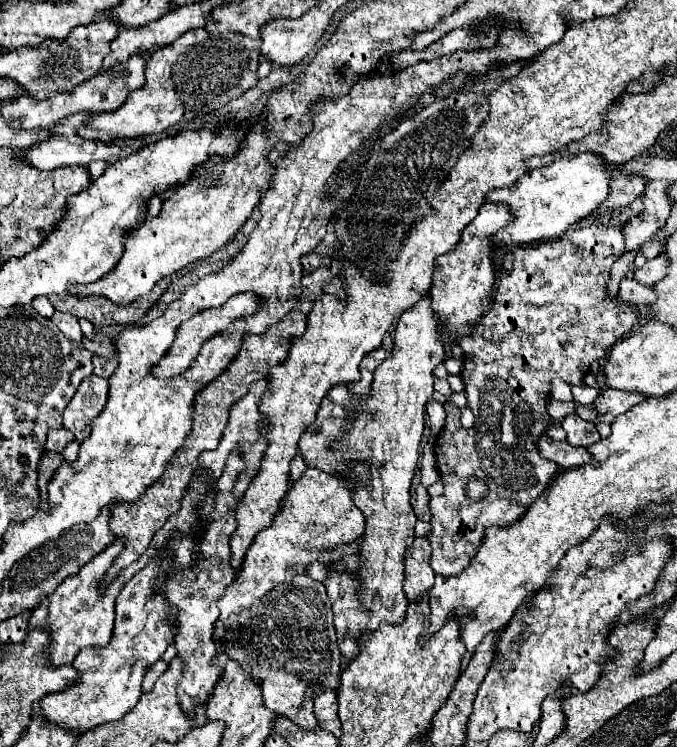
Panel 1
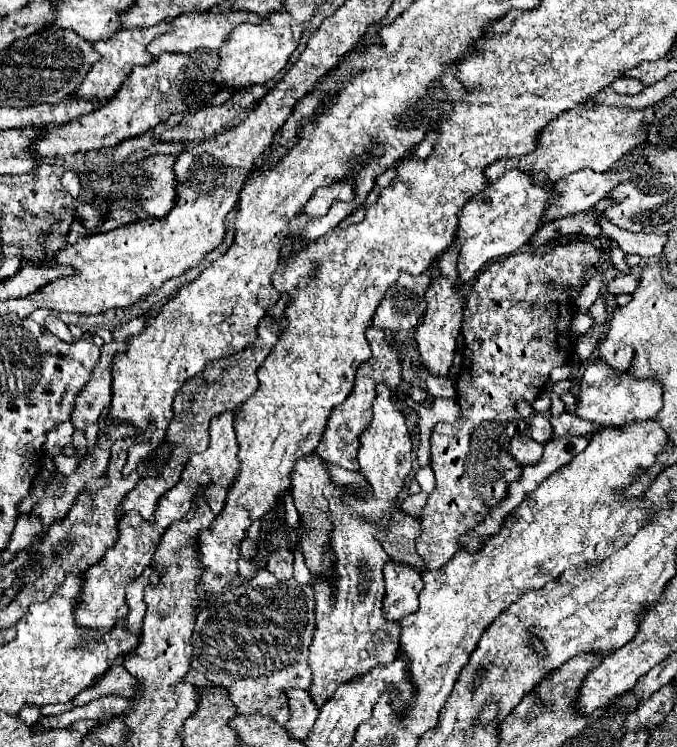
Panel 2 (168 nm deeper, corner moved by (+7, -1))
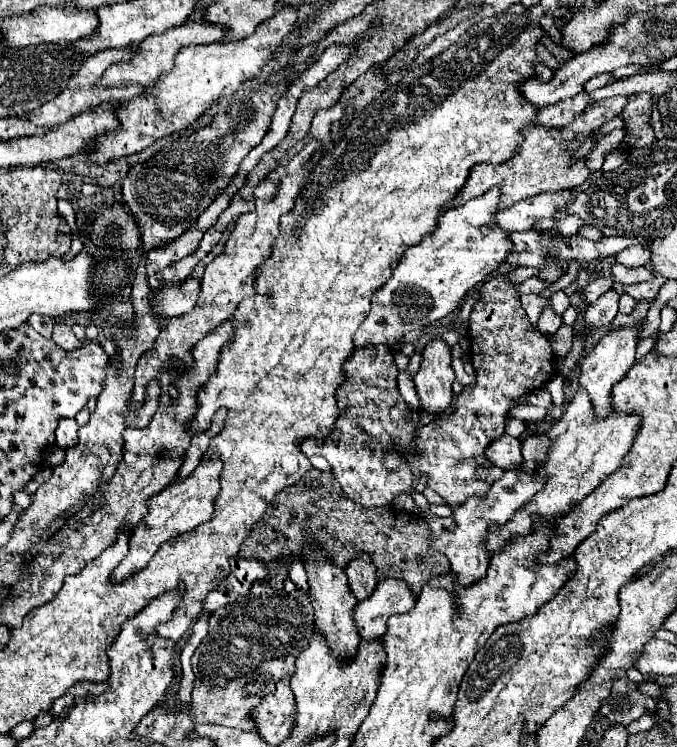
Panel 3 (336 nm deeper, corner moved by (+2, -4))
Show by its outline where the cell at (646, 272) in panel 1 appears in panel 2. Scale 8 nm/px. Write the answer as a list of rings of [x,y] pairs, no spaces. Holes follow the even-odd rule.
[[[619,275],[613,281],[607,283],[607,293],[609,295],[619,295],[619,293],[633,293],[639,285],[637,275]]]

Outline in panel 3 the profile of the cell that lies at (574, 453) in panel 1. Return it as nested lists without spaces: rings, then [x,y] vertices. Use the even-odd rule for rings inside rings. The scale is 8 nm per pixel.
[[[502,434],[500,440],[494,440],[490,448],[486,448],[486,458],[494,462],[494,466],[506,470],[506,468],[516,468],[522,464],[522,454],[520,454],[520,440],[512,438],[508,434]]]

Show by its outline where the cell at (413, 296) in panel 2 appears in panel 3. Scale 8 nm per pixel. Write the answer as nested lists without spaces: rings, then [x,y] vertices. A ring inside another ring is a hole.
[[[498,188],[468,200],[464,206],[450,208],[438,218],[438,230],[424,236],[422,244],[410,248],[398,260],[390,280],[372,296],[372,310],[354,334],[354,346],[398,342],[406,332],[424,328],[430,322],[456,312],[468,290],[490,276],[508,256],[512,242],[492,220],[498,206]]]

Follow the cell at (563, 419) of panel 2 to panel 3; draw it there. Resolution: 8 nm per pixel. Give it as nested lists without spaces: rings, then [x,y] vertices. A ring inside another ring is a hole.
[[[536,434],[528,436],[526,440],[522,440],[522,458],[524,458],[524,464],[518,466],[518,468],[524,470],[524,472],[534,472],[536,464],[546,458],[548,448],[550,448],[550,440],[546,436],[536,436]]]

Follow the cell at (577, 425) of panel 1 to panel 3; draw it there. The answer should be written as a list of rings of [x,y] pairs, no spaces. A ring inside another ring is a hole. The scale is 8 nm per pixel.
[[[506,470],[502,474],[502,480],[496,480],[490,486],[490,492],[486,496],[470,496],[470,500],[466,500],[466,504],[462,504],[462,508],[456,508],[454,514],[448,518],[434,516],[432,512],[420,512],[420,516],[430,526],[432,548],[446,554],[446,558],[450,562],[450,572],[454,574],[458,586],[470,586],[470,584],[482,580],[482,576],[486,576],[486,568],[490,562],[490,556],[486,556],[488,552],[484,546],[486,528],[492,522],[506,524],[510,520],[510,516],[514,516],[514,512],[518,508],[522,508],[522,504],[526,504],[526,500],[530,500],[538,490],[542,490],[542,486],[544,486],[542,476],[536,476],[532,472]]]

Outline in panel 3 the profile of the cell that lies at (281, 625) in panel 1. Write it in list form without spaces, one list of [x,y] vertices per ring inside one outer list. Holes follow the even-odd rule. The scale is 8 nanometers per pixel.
[[[260,582],[260,584],[254,584],[250,594],[248,596],[240,596],[236,598],[232,604],[228,604],[226,608],[218,608],[212,618],[210,618],[210,630],[208,630],[208,636],[200,642],[200,646],[196,648],[194,656],[192,656],[192,670],[194,670],[194,690],[192,690],[192,702],[190,702],[190,716],[196,724],[220,724],[220,726],[228,726],[228,728],[238,728],[238,730],[254,730],[254,722],[248,720],[248,714],[252,712],[254,706],[260,704],[260,700],[274,692],[276,688],[276,682],[282,678],[282,676],[292,676],[294,674],[294,664],[296,664],[296,658],[302,650],[306,650],[308,642],[310,642],[310,636],[314,632],[314,610],[312,610],[312,604],[310,604],[310,598],[308,598],[308,592],[292,592],[292,594],[286,594],[284,590],[276,590],[276,588],[270,588],[268,582]]]

